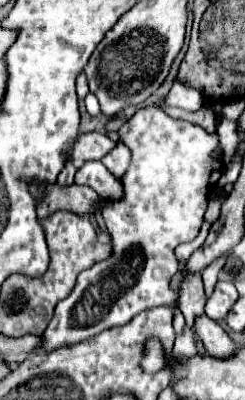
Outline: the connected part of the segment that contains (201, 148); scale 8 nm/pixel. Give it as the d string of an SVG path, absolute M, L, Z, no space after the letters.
M154 105L138 109L134 117L126 125L120 127L118 133L120 133L120 141L130 147L132 161L130 161L130 169L122 177L124 197L120 201L104 201L100 209L102 219L112 239L112 255L106 261L98 261L90 269L82 271L76 279L72 293L66 299L58 301L50 325L40 335L42 339L40 351L50 353L58 347L86 341L110 327L126 325L140 311L152 309L158 305L174 305L174 329L176 333L184 331L186 323L184 323L180 309L176 307L178 293L170 287L170 281L178 271L174 249L180 243L192 241L198 235L200 225L204 221L206 207L208 207L208 195L216 187L224 171L222 163L218 163L212 157L212 151L218 147L218 135L216 133L210 135L194 123L172 119Z

